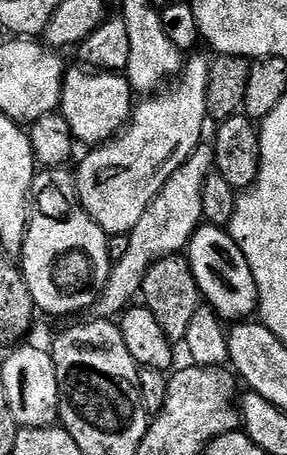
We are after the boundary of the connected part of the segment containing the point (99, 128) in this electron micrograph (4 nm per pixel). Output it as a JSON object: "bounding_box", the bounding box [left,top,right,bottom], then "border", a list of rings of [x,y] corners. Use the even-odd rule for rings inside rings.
{"bounding_box":[60,68,134,147],"border":[[[69,68],[64,74],[64,86],[60,96],[60,116],[70,123],[70,131],[84,147],[103,145],[112,140],[132,116],[134,90],[127,76],[116,71],[89,71],[87,68]]]}

